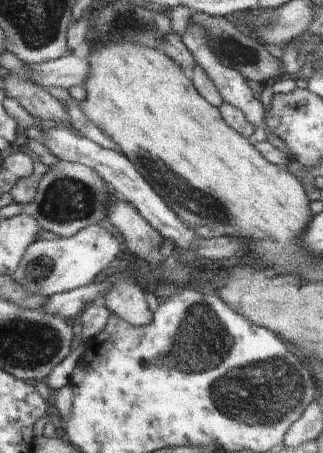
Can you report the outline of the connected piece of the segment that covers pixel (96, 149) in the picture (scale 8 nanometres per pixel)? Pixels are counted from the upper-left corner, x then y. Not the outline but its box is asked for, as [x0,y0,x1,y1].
[43,128,249,261]

